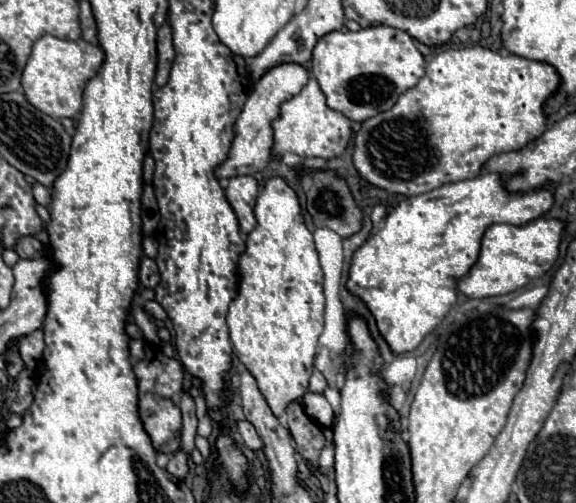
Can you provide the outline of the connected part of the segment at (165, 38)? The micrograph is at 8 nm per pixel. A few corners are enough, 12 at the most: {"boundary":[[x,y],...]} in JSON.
{"boundary":[[169,25],[157,31],[157,77],[161,87],[169,79],[175,59]]}

